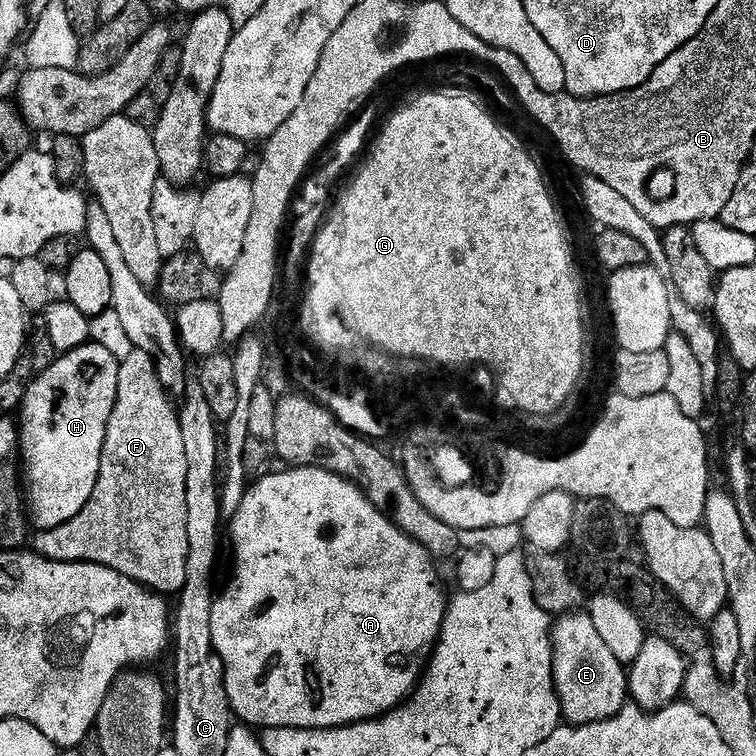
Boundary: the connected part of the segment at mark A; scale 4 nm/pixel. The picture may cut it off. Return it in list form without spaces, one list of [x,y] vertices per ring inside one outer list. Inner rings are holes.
[[[289,467],[288,472],[269,471],[267,476],[255,481],[245,491],[242,502],[238,506],[238,510],[231,516],[230,524],[232,524],[232,556],[236,559],[236,565],[232,568],[232,581],[224,588],[224,593],[217,595],[212,601],[212,613],[210,614],[210,634],[214,638],[214,650],[222,658],[222,666],[224,667],[224,685],[226,686],[226,694],[228,701],[232,707],[235,719],[243,722],[245,725],[251,726],[256,730],[265,728],[345,728],[348,724],[360,724],[363,720],[374,720],[385,716],[387,712],[394,708],[399,708],[405,700],[411,696],[412,691],[416,689],[420,683],[421,675],[432,658],[432,649],[436,646],[436,640],[440,636],[442,630],[442,622],[444,621],[444,609],[446,607],[446,595],[444,596],[444,588],[440,585],[440,576],[436,573],[433,557],[429,556],[427,550],[423,548],[417,540],[412,540],[405,532],[400,529],[393,520],[389,520],[387,516],[383,516],[377,508],[365,498],[363,492],[356,487],[355,484],[348,480],[343,480],[338,474],[327,472],[321,468],[297,468]]]

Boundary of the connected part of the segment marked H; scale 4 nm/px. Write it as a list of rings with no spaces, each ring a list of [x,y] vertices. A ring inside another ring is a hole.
[[[67,300],[55,302],[48,304],[42,319],[53,348],[68,353],[29,383],[18,413],[26,512],[31,527],[42,532],[70,522],[90,502],[120,377],[118,360],[105,346],[89,342],[89,317]]]

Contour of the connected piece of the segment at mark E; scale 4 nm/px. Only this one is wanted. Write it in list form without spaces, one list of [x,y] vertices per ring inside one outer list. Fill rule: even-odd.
[[[575,610],[567,615],[561,615],[552,625],[552,677],[556,696],[560,700],[561,717],[572,726],[593,724],[599,720],[608,720],[612,716],[617,716],[630,700],[625,665],[620,664],[618,658],[613,655],[613,651],[603,642],[597,627],[584,610]]]

